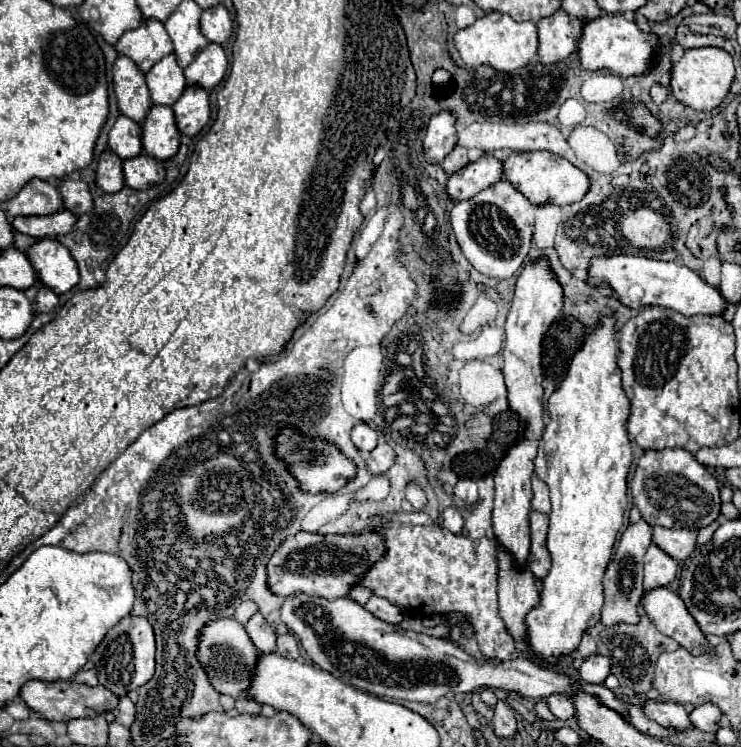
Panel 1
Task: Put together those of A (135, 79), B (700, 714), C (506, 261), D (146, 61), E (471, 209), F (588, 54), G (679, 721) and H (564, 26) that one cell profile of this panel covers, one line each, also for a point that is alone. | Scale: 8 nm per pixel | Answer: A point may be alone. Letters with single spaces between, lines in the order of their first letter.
A
B
C E
D
F
G
H

